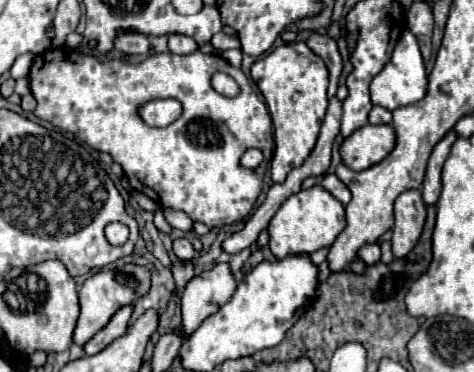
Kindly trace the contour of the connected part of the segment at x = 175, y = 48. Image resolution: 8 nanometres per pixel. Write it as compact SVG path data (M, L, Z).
M169 34L169 50L173 54L191 54L197 50L197 44L193 38L183 34Z

